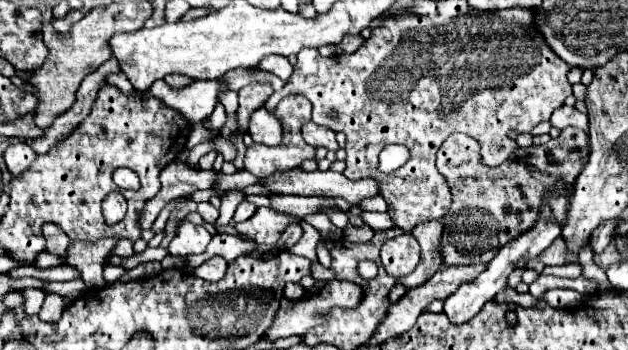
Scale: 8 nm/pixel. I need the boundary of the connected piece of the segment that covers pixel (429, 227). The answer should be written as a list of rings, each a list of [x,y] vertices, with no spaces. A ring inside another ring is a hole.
[[[427,221],[421,223],[411,231],[411,235],[421,241],[421,261],[417,269],[405,277],[407,287],[417,287],[419,283],[425,283],[435,275],[441,267],[441,235],[443,235],[443,223],[441,221]]]

